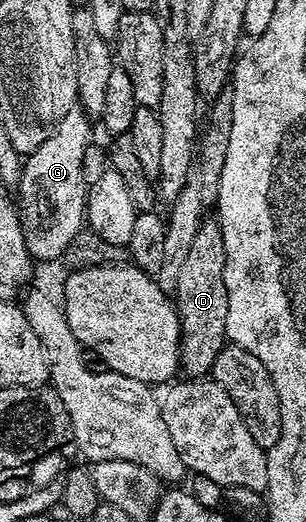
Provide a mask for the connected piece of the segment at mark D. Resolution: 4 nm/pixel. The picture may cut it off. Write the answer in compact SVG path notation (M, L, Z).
M215 220L202 221L195 240L188 249L184 265L180 269L175 293L177 315L181 321L182 375L201 380L212 371L217 353L227 345L225 321L227 320L227 284L223 280L225 253L221 225Z

